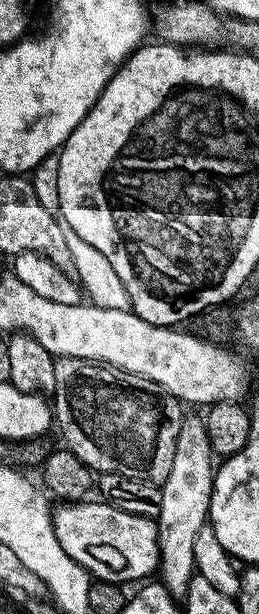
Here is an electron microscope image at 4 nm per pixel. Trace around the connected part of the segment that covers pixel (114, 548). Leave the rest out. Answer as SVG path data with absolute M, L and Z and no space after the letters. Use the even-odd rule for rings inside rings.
M64 502L55 509L52 525L62 550L66 550L66 554L96 580L121 586L147 581L151 577L148 575L151 572L153 575L160 566L157 521L118 510L112 504L88 503Z

